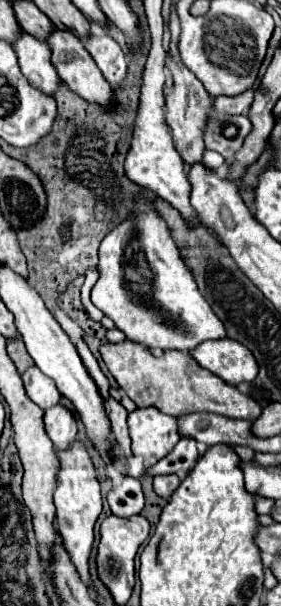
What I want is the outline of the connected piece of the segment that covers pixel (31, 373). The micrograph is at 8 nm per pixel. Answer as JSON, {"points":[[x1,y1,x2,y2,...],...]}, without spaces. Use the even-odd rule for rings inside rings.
{"points":[[35,365,29,367,21,377,23,377,23,385,25,385,29,399,33,403,37,403,41,409,49,409,59,403,61,393,57,391,55,381,51,381,51,377,43,375]]}

